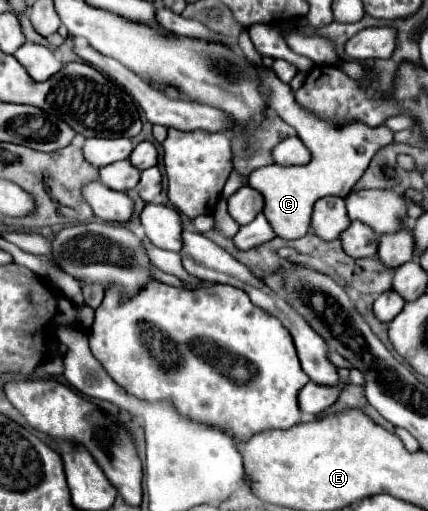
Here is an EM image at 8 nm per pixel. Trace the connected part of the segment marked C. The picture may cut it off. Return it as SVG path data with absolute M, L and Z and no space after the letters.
M264 69L260 71L262 79L262 91L272 95L270 109L278 113L288 125L296 129L304 145L312 153L312 161L306 165L290 165L290 167L278 167L276 163L268 167L260 167L250 173L248 185L258 189L264 199L264 215L268 217L270 225L274 227L274 233L284 239L300 239L310 229L310 215L314 209L314 203L326 195L346 197L356 181L364 175L370 159L376 155L378 149L386 147L392 141L392 133L386 125L380 127L366 127L362 121L350 121L350 123L332 123L328 119L320 119L314 113L302 111L294 99L294 91L290 85L282 83L274 73L268 73Z

